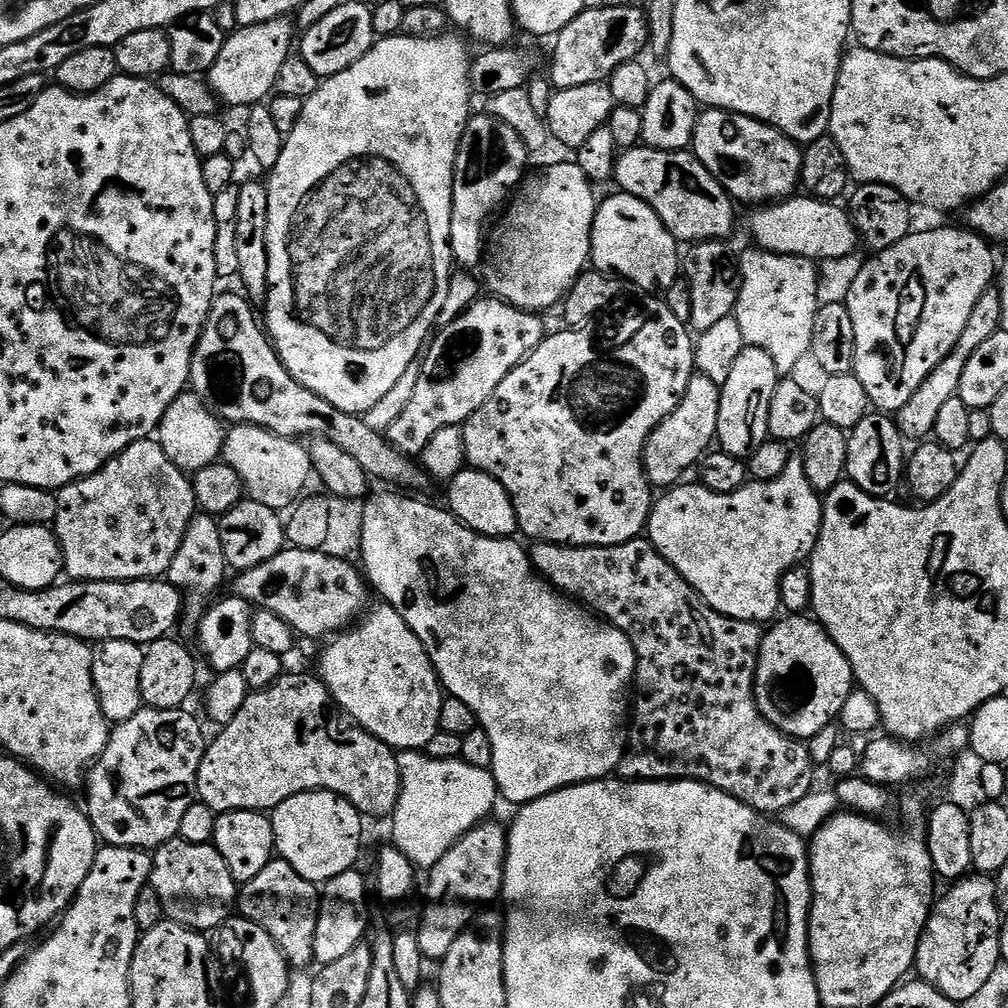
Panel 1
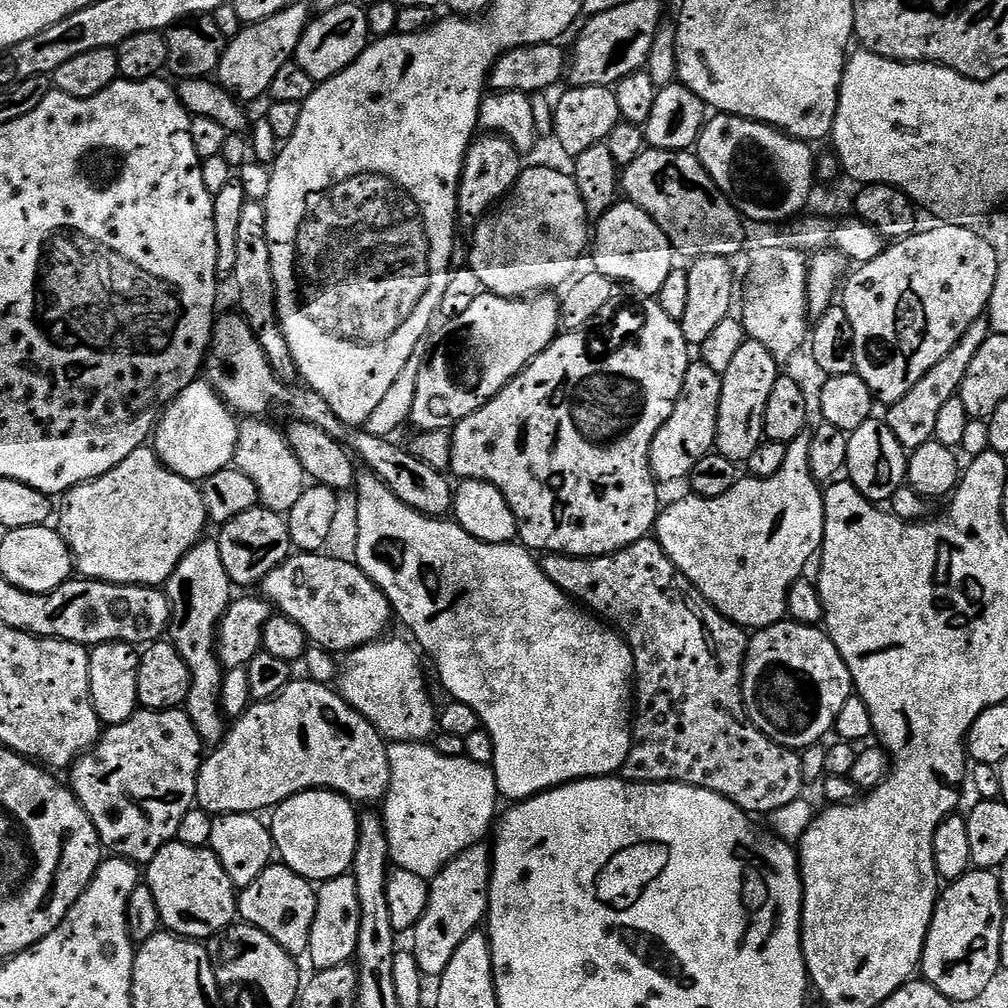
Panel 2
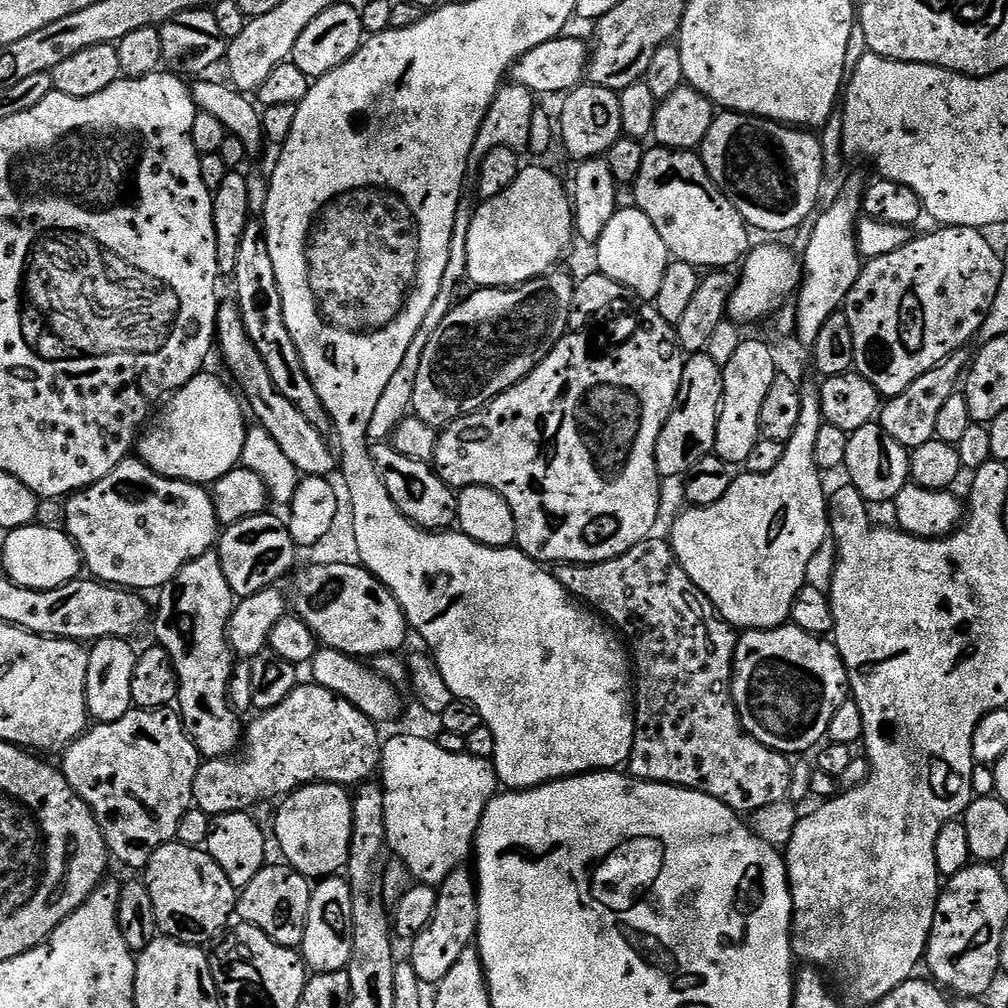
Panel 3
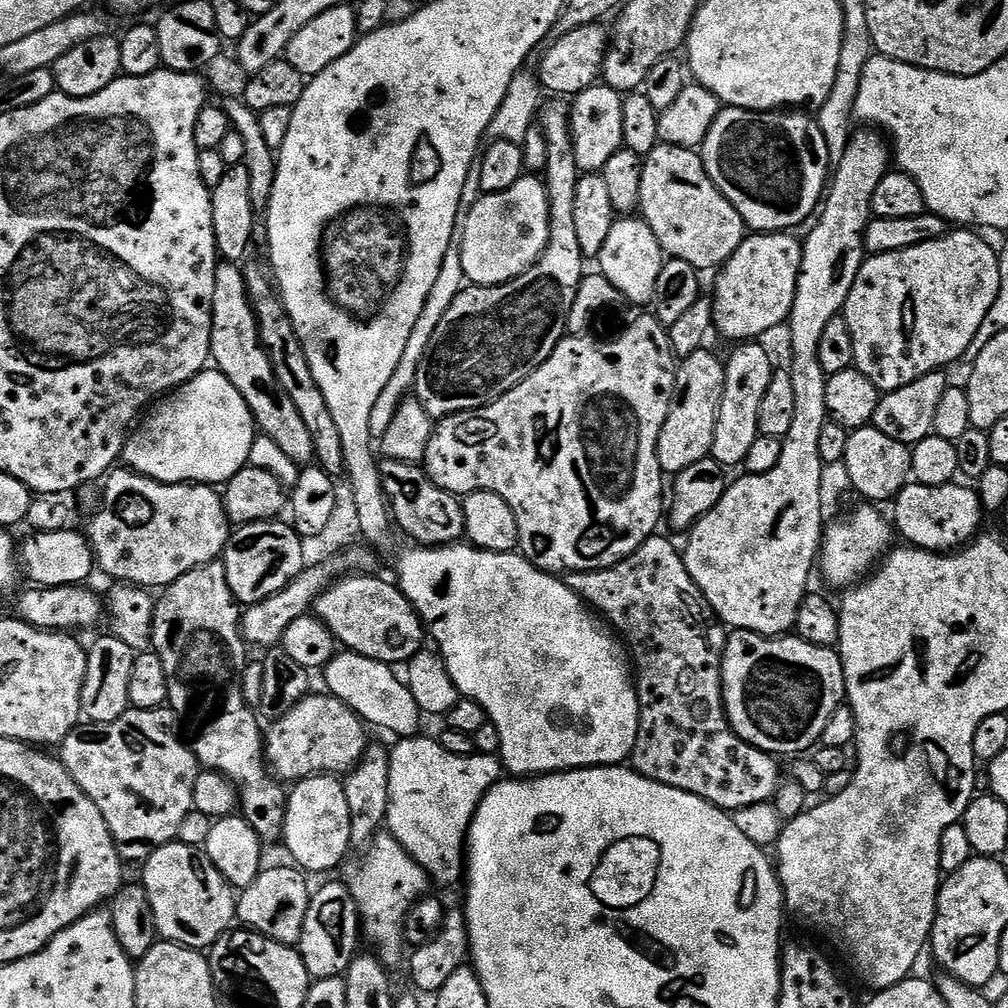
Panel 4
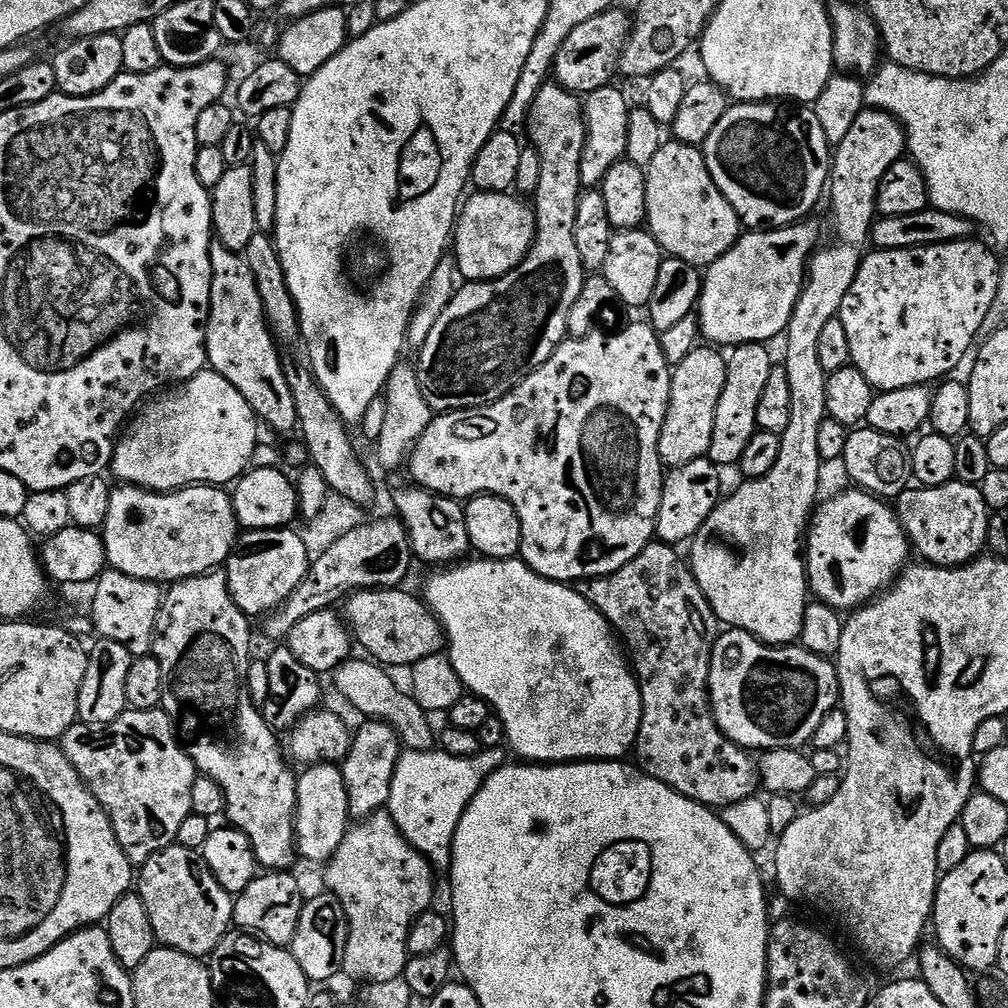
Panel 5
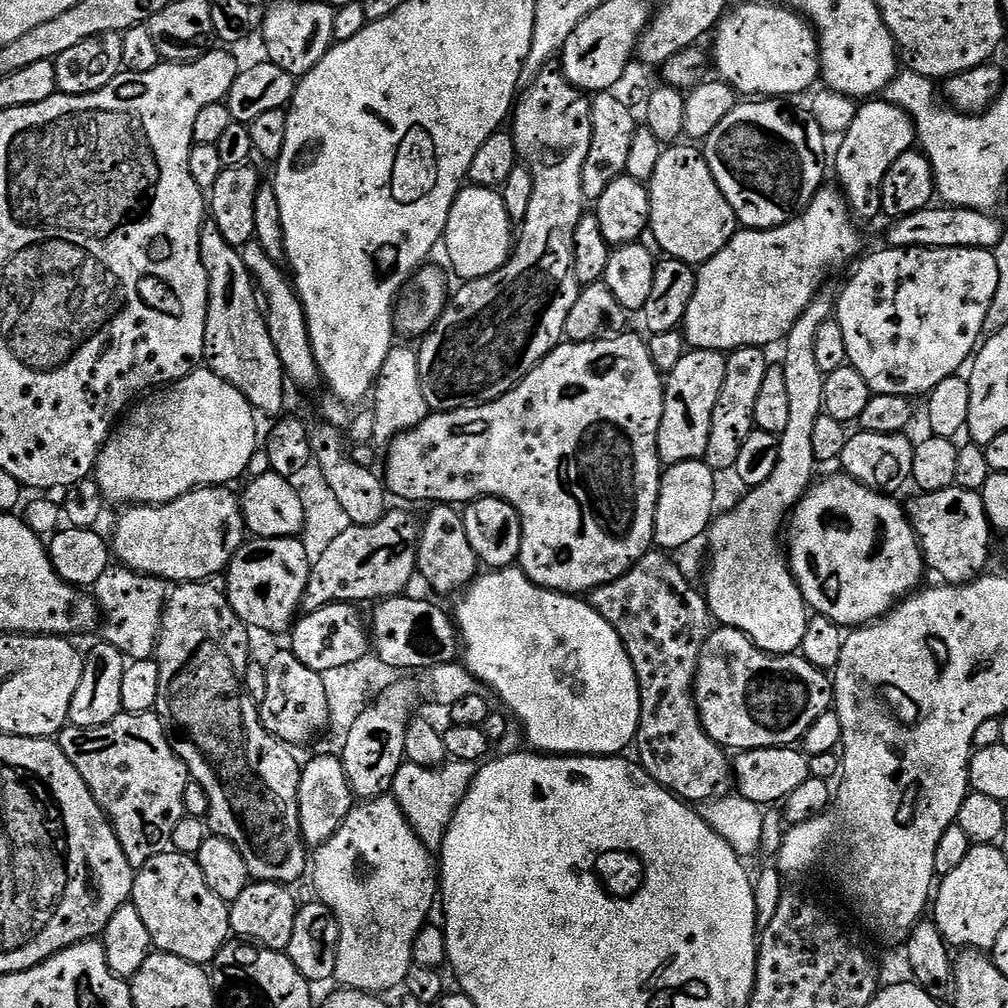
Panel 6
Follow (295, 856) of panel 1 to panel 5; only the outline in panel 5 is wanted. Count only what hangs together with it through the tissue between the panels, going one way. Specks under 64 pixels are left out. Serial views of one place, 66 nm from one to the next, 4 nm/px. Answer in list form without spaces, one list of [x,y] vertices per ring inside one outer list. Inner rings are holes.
[[[313,764],[299,773],[296,782],[296,851],[312,864],[323,865],[342,846],[342,838],[350,827],[348,799],[344,785],[343,771],[336,764]]]

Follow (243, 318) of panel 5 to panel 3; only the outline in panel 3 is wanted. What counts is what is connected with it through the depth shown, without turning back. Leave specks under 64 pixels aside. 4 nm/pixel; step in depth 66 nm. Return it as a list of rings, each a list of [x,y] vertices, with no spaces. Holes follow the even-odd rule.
[[[228,302],[228,304],[224,304],[224,303],[221,303],[219,305],[219,307],[217,307],[216,309],[216,338],[215,338],[215,343],[218,345],[218,352],[221,352],[222,355],[224,355],[224,360],[226,363],[228,363],[228,368],[230,371],[233,372],[234,375],[236,375],[236,380],[238,383],[240,383],[240,388],[239,388],[239,391],[242,393],[242,396],[243,396],[243,392],[244,391],[244,396],[243,396],[243,399],[246,401],[246,404],[247,404],[247,400],[248,399],[248,404],[247,404],[247,407],[250,409],[250,412],[251,412],[251,408],[252,407],[252,412],[254,415],[256,415],[256,420],[255,420],[255,423],[257,425],[259,425],[259,427],[261,428],[264,428],[266,430],[266,434],[270,434],[270,438],[274,438],[274,442],[278,442],[278,446],[280,447],[280,449],[282,450],[282,454],[286,454],[286,459],[290,462],[294,462],[294,466],[296,467],[296,469],[298,471],[300,471],[300,475],[301,477],[307,477],[307,476],[322,476],[322,477],[331,477],[332,474],[331,472],[333,471],[334,473],[337,471],[337,468],[338,468],[338,456],[337,456],[337,453],[335,451],[333,451],[332,449],[332,452],[330,449],[328,449],[328,444],[326,441],[324,440],[327,440],[326,439],[326,436],[325,436],[325,433],[323,432],[319,432],[317,428],[315,428],[314,426],[310,426],[310,422],[306,422],[306,418],[305,416],[303,416],[302,414],[302,410],[298,410],[297,408],[295,408],[294,406],[290,406],[290,402],[286,402],[286,398],[282,398],[282,394],[278,394],[278,390],[276,389],[276,387],[274,386],[274,382],[272,381],[272,379],[270,378],[270,370],[266,370],[266,362],[262,362],[262,358],[260,357],[260,355],[258,354],[258,350],[256,349],[256,347],[250,342],[250,334],[246,334],[246,326],[244,325],[244,323],[242,322],[242,314],[240,313],[240,310],[239,308],[236,307],[235,303],[232,303],[232,302]]]

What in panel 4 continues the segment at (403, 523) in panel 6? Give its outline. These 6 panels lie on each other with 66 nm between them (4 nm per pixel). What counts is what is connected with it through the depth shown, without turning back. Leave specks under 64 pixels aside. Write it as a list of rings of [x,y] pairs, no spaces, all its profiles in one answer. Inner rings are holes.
[[[352,546],[340,555],[322,562],[320,565],[305,567],[303,572],[297,574],[290,583],[278,594],[274,594],[265,600],[259,600],[256,604],[247,605],[240,617],[240,632],[244,635],[245,645],[263,650],[272,650],[280,643],[290,622],[298,622],[298,618],[309,615],[310,609],[315,605],[316,599],[326,591],[328,585],[333,583],[341,574],[372,574],[376,569],[376,556],[371,547]]]

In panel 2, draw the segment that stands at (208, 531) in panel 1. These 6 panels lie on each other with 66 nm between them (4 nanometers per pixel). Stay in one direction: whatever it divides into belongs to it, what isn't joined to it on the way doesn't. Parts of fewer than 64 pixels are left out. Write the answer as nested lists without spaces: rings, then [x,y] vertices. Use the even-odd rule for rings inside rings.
[[[202,538],[178,562],[174,574],[170,574],[166,595],[170,606],[167,639],[182,654],[190,672],[192,685],[186,701],[186,711],[194,722],[200,739],[205,745],[215,746],[226,735],[226,720],[220,710],[220,687],[225,669],[216,655],[216,630],[224,611],[234,599],[234,585],[222,566],[219,539]]]

